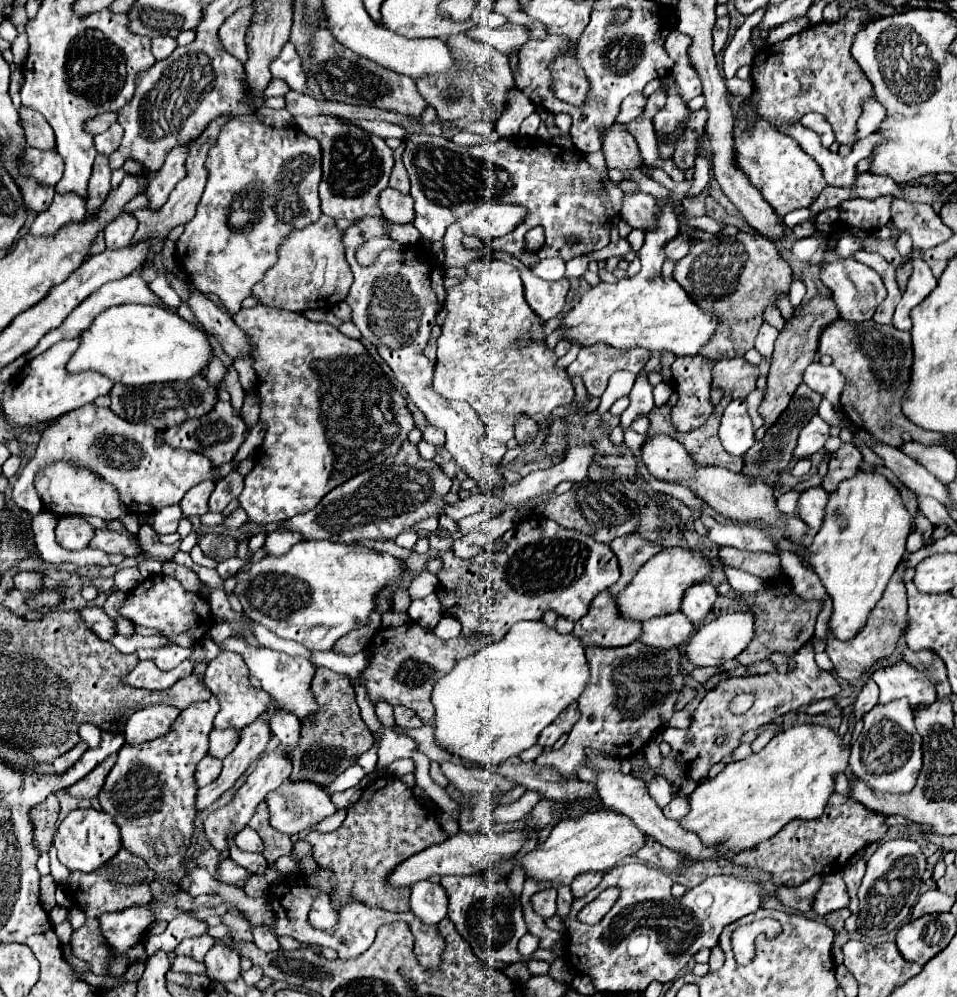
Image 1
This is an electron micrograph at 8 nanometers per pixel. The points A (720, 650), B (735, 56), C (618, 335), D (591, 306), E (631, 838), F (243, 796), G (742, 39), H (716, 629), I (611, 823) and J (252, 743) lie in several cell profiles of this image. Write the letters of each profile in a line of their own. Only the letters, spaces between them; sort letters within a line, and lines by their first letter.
A H
B G
C D
E I
F
J

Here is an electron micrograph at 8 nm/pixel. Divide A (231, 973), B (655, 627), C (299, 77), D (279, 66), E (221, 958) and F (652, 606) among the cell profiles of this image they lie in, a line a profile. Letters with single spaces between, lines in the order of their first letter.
A E
B
C D
F

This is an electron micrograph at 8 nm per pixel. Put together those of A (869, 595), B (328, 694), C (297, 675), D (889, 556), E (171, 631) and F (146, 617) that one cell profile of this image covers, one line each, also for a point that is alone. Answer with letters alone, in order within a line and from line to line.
A D
B
C
E F

